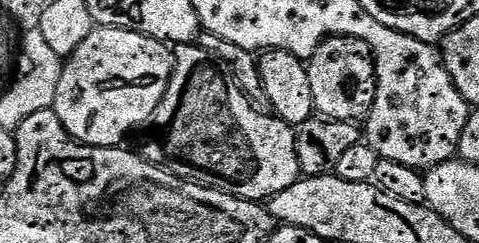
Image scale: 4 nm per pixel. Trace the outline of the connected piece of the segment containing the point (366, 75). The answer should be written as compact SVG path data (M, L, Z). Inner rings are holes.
M326 38L306 65L317 115L359 123L377 109L376 59L370 44L357 38Z

